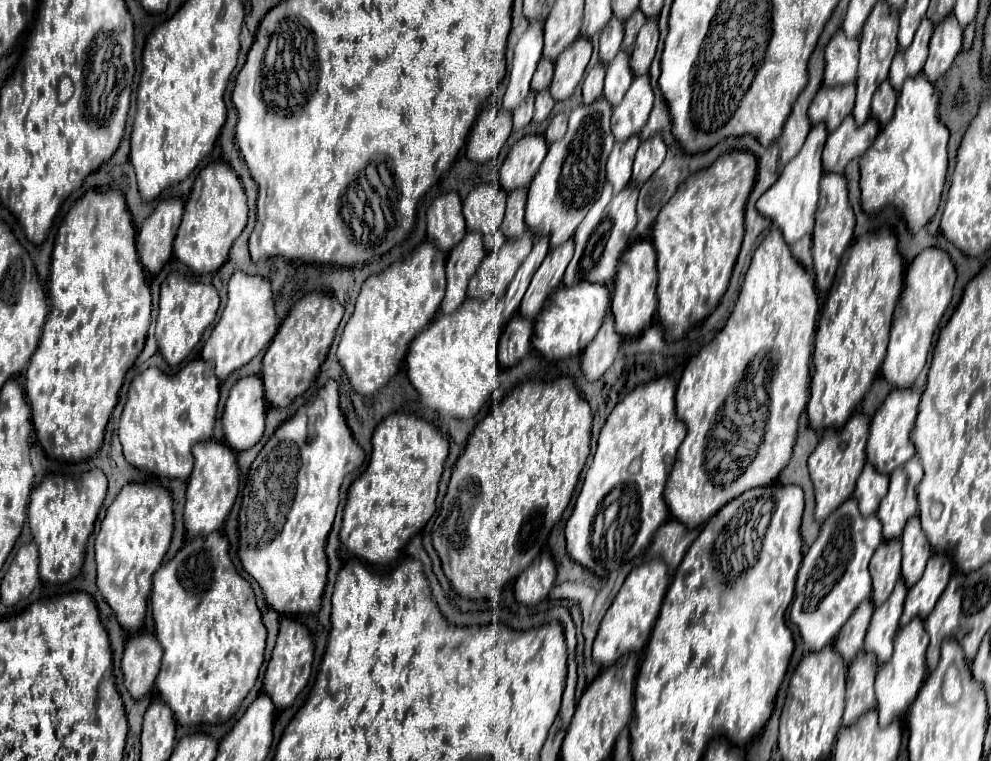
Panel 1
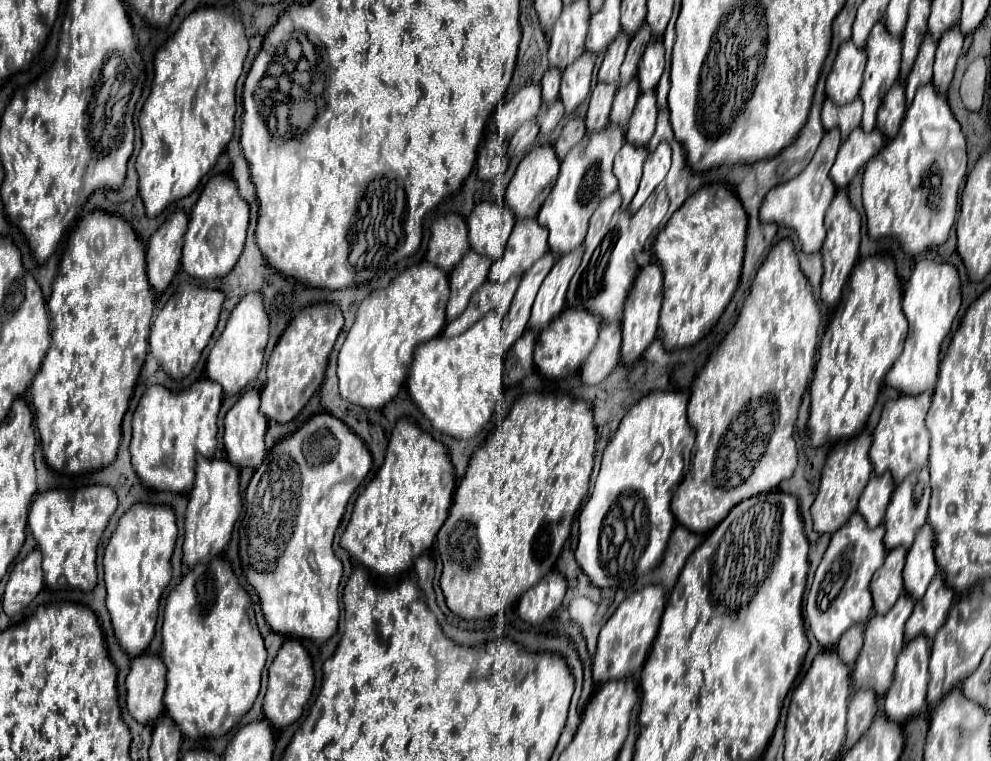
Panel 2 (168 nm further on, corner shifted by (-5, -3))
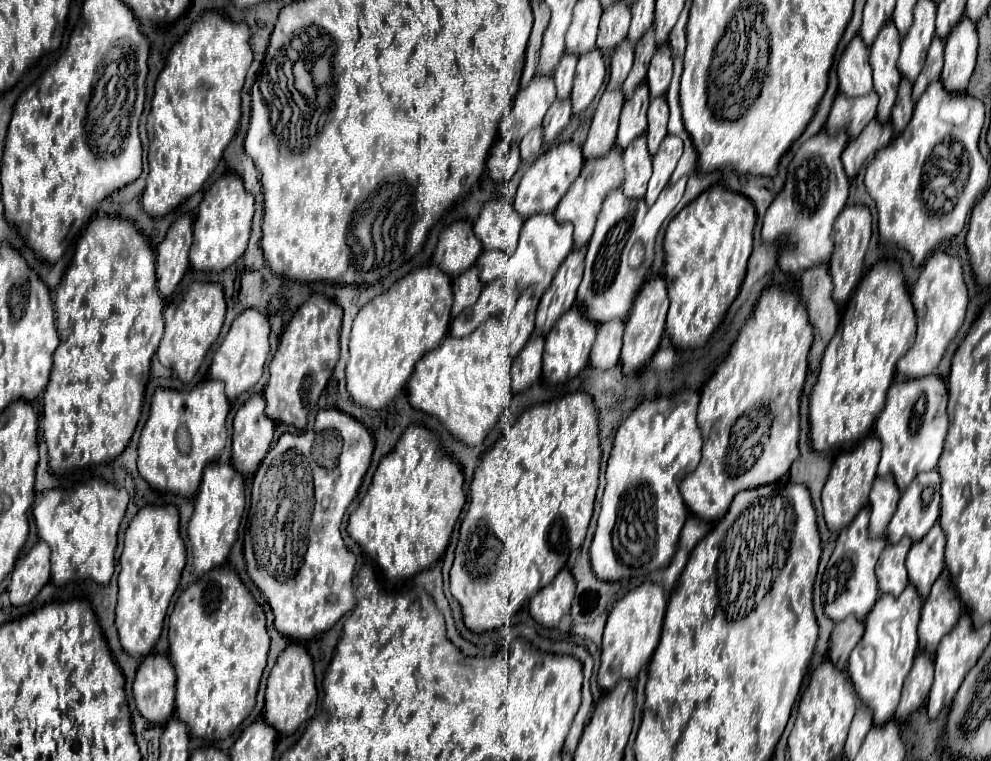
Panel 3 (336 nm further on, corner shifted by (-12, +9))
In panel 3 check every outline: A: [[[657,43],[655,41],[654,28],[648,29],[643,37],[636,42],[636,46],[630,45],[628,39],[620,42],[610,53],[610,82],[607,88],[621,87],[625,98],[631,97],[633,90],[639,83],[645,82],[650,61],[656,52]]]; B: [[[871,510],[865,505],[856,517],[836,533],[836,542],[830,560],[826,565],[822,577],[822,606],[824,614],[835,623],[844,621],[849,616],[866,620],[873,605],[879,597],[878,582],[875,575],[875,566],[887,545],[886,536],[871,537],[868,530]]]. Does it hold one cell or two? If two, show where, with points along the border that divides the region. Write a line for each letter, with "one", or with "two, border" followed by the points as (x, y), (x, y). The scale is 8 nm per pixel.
A: two, border (634, 46), (631, 67), (620, 84), (621, 86)
B: one

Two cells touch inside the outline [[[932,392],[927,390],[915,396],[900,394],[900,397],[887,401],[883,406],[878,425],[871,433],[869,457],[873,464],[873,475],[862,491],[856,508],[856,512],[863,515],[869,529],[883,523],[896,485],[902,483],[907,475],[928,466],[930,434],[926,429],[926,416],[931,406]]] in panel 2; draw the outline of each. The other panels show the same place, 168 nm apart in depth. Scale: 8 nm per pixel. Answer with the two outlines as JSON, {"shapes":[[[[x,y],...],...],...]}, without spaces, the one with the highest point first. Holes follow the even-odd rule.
{"shapes":[[[[927,390],[915,396],[900,394],[900,397],[885,403],[878,425],[871,433],[869,457],[873,464],[874,476],[889,472],[893,483],[899,485],[907,475],[928,466],[930,434],[926,429],[926,416],[932,402],[932,392]]],[[[889,472],[870,477],[856,508],[856,512],[863,515],[869,529],[874,529],[883,523],[894,489],[896,485]]]]}

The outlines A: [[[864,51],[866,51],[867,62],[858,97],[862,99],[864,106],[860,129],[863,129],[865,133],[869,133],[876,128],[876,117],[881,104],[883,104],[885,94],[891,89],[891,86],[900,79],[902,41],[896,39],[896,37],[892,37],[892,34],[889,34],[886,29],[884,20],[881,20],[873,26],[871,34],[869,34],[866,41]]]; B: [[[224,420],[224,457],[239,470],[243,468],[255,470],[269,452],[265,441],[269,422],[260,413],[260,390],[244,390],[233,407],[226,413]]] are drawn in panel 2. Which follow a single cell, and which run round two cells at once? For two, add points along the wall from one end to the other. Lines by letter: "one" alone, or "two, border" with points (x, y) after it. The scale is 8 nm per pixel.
A: one
B: one

